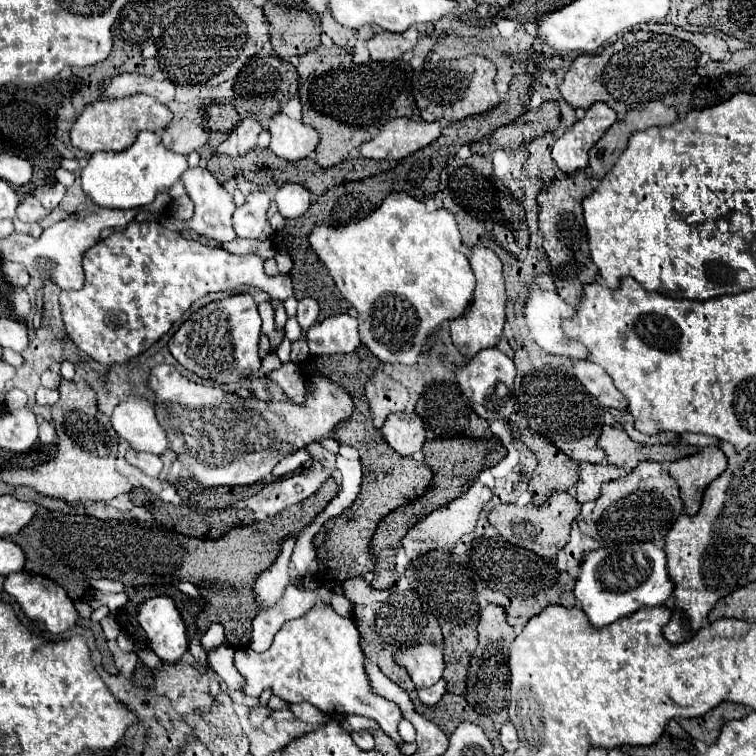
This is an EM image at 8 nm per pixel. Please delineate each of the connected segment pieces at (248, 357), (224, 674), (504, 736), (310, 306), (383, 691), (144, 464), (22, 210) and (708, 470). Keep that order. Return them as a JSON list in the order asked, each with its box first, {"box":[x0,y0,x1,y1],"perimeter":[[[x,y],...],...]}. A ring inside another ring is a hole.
[{"box":[169,295,261,383],"perimeter":[[[233,295],[223,301],[201,307],[169,339],[169,351],[191,373],[215,383],[235,383],[261,367],[257,345],[261,335],[261,317],[249,295]]]},{"box":[207,643,241,689],"perimeter":[[[221,643],[219,647],[207,651],[207,665],[227,683],[231,689],[241,689],[241,677],[233,669],[233,653],[235,649],[229,647],[227,643]]]},{"box":[499,721,519,751],"perimeter":[[[509,721],[501,727],[499,735],[501,735],[501,743],[503,743],[503,749],[505,749],[505,751],[515,751],[515,749],[517,749],[517,745],[519,745],[519,741],[517,741],[517,731],[513,729],[513,725],[511,725]]]},{"box":[297,297,319,333],"perimeter":[[[305,297],[299,301],[299,307],[297,307],[297,321],[301,325],[301,329],[307,333],[309,327],[317,321],[317,315],[319,315],[319,303],[311,297]]]},{"box":[365,658,411,705],"perimeter":[[[368,658],[365,659],[365,671],[367,671],[367,675],[369,675],[371,691],[373,691],[375,695],[381,695],[381,697],[385,697],[385,699],[389,699],[389,701],[393,701],[393,703],[397,703],[397,705],[411,703],[409,695],[407,695],[397,683],[393,683],[389,677],[385,677],[385,675],[381,673],[381,669],[379,669],[377,665],[373,665],[373,661],[369,661]]]},{"box":[125,449,163,477],"perimeter":[[[127,449],[125,459],[127,459],[131,465],[139,467],[145,475],[151,475],[151,477],[157,477],[157,475],[161,473],[161,469],[163,469],[161,457],[157,457],[157,455],[153,455],[153,453],[133,453],[133,449]]]},{"box":[17,197,49,223],"perimeter":[[[27,197],[27,199],[19,205],[17,213],[19,213],[19,219],[25,221],[25,223],[39,223],[41,219],[45,219],[45,217],[49,215],[49,211],[47,211],[39,201],[35,201],[33,197]]]},{"box":[669,447,727,515],"perimeter":[[[703,447],[699,453],[673,461],[669,465],[671,477],[681,489],[685,513],[695,515],[701,507],[705,487],[719,477],[727,467],[727,457],[717,447]]]}]

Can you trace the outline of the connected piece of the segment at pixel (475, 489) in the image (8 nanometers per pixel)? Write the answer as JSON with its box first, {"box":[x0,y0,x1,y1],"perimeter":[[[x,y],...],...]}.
{"box":[403,481,493,559],"perimeter":[[[475,481],[471,485],[471,489],[461,495],[459,499],[439,507],[437,511],[433,511],[431,515],[427,515],[423,521],[419,521],[405,537],[403,537],[403,547],[407,551],[407,557],[409,559],[417,559],[419,555],[425,555],[433,549],[445,549],[445,551],[451,551],[455,547],[455,543],[469,531],[475,529],[477,525],[477,517],[481,513],[481,507],[493,497],[493,491],[489,487],[485,487],[481,481]]]}

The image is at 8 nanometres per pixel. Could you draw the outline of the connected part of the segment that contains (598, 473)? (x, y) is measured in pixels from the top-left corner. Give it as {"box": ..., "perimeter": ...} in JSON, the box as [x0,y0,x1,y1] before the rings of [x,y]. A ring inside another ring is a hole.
{"box":[577,463,619,501],"perimeter":[[[581,463],[581,477],[577,481],[577,501],[595,501],[601,495],[601,485],[619,477],[619,467],[601,463]]]}

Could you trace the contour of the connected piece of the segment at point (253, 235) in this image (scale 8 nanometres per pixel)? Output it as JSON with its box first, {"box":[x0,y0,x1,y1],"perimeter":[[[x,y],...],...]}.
{"box":[233,191,273,239],"perimeter":[[[253,191],[247,195],[245,203],[235,209],[233,213],[233,227],[237,237],[247,239],[271,239],[273,229],[267,221],[267,209],[269,209],[269,195],[265,191]]]}

